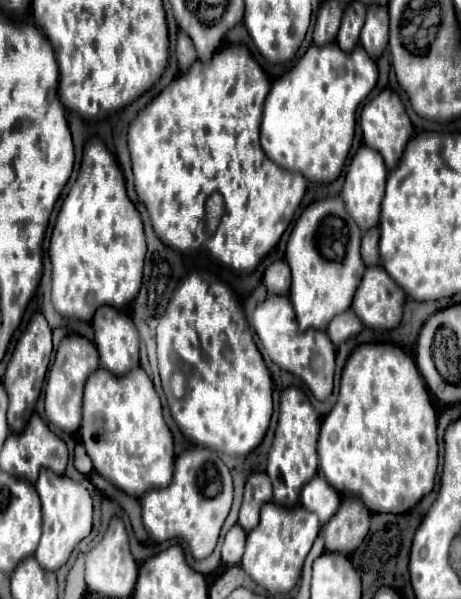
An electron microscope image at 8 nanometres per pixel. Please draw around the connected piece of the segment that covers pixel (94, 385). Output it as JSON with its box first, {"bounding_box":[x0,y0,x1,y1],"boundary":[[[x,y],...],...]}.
{"bounding_box":[78,366,174,498],"boundary":[[[140,366],[122,378],[102,368],[90,374],[86,380],[84,416],[78,432],[92,458],[94,470],[128,496],[140,498],[152,488],[170,484],[174,468],[172,434],[164,422],[154,384]]]}

